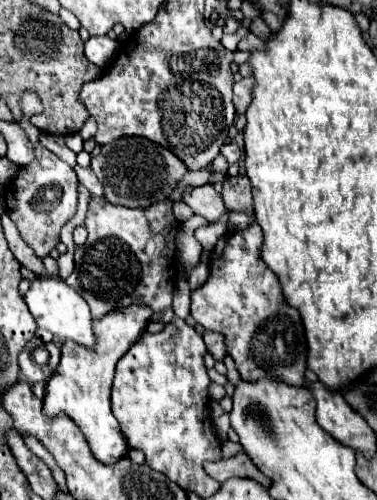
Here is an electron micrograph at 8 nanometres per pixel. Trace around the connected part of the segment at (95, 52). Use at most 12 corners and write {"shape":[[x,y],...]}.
{"shape":[[91,36],[85,56],[107,68],[117,52],[117,40]]}

